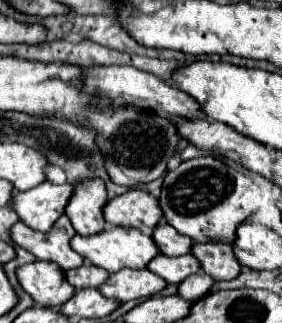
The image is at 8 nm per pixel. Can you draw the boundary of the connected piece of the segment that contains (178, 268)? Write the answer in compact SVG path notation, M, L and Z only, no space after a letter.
M157 255L149 263L149 271L163 277L167 283L181 283L189 275L195 275L201 271L199 261L193 255L181 255L181 257L167 257Z

